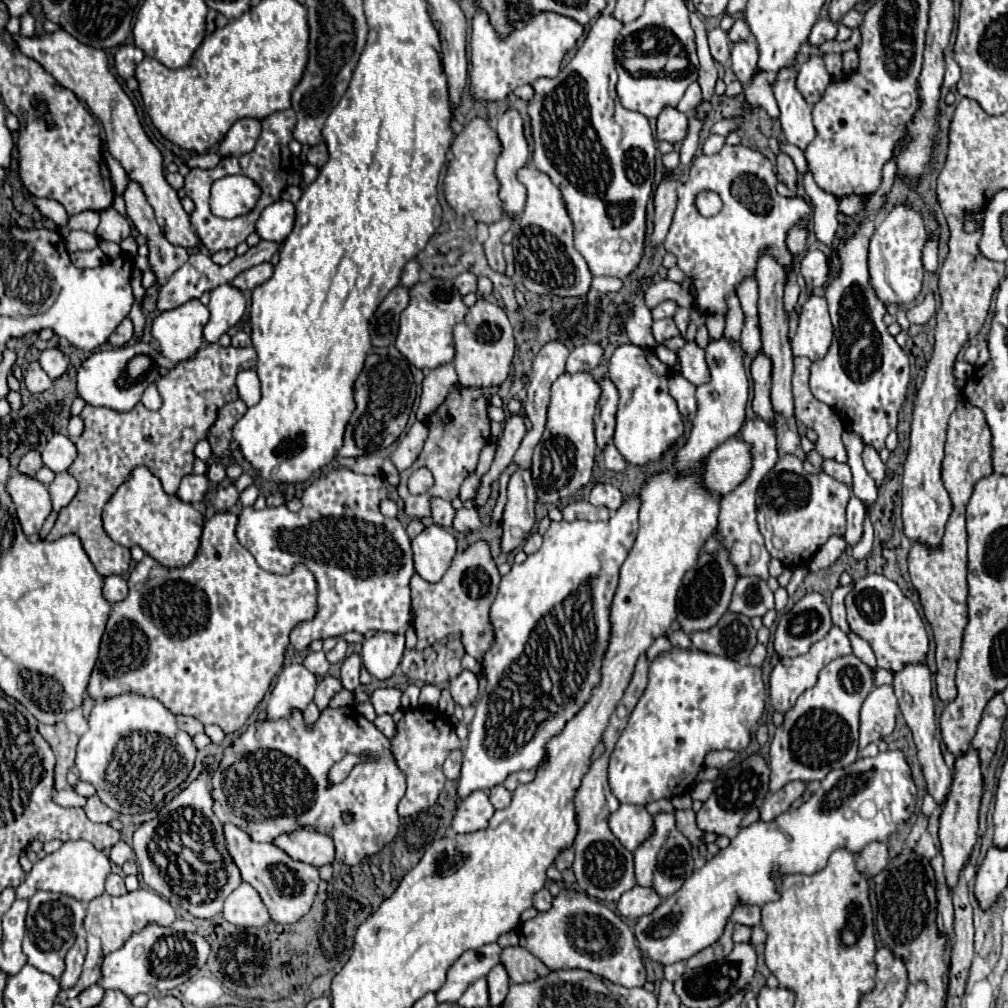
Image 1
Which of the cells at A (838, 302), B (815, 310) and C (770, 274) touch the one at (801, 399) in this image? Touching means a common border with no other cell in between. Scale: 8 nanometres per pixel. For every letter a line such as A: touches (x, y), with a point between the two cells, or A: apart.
A: touches (823, 401)
B: touches (805, 357)
C: touches (792, 387)

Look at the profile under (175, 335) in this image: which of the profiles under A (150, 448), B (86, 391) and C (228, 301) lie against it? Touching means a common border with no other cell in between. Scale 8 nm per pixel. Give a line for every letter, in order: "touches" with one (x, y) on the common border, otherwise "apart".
A: touches (191, 356)
B: touches (157, 347)
C: touches (206, 323)

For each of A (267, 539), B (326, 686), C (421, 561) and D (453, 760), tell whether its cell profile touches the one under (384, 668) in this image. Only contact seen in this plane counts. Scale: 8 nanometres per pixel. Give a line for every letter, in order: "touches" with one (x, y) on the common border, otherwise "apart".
A: touches (391, 631)
B: apart
C: apart
D: apart

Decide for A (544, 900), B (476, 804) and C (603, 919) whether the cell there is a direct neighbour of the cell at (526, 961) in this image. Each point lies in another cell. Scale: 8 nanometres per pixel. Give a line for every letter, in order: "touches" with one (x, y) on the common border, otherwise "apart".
A: apart
B: apart
C: touches (535, 956)

